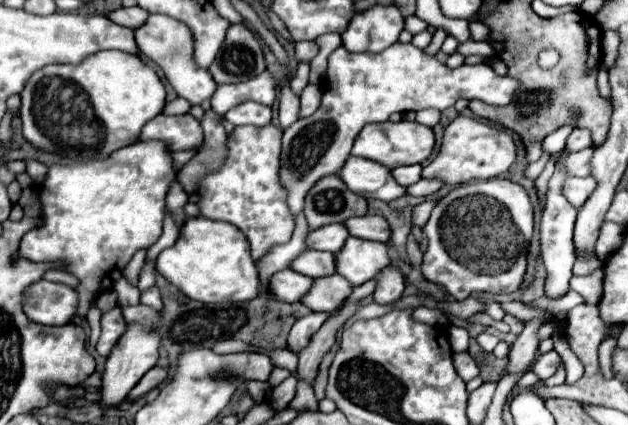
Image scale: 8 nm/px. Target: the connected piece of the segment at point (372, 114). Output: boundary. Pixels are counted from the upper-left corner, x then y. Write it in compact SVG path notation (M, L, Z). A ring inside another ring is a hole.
M395 42L387 50L379 54L349 54L343 46L337 48L329 56L329 68L323 82L323 98L317 112L309 118L297 120L283 132L283 150L281 150L281 170L279 180L287 190L287 204L295 218L295 232L291 240L283 246L271 246L271 250L259 258L257 268L261 276L261 294L271 296L271 276L279 270L291 268L291 262L303 254L307 248L305 238L309 234L309 226L303 214L303 202L307 190L329 174L337 174L345 160L349 158L355 136L365 124L385 122L393 112L409 112L409 110L425 110L437 108L445 110L453 106L457 100L483 100L495 106L507 106L517 94L519 82L509 76L497 76L491 66L475 64L475 66L459 66L449 70L435 56L427 56L421 48L413 44Z

